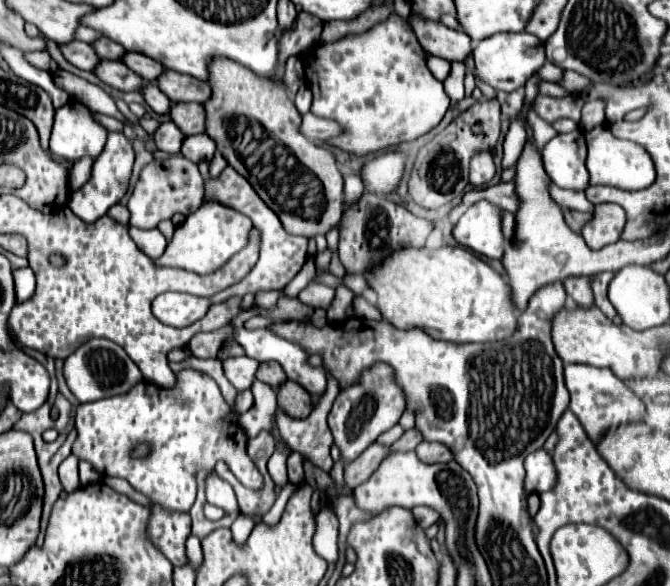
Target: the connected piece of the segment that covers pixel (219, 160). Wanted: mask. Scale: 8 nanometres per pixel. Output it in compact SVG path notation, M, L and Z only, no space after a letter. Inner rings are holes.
M217 152L215 158L209 162L209 176L211 176L211 178L219 178L219 174L225 170L225 166L227 166L225 158Z

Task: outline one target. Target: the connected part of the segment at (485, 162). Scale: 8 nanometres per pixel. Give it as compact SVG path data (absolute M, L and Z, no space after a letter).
M481 152L475 154L471 160L471 168L469 168L469 178L473 186L485 186L491 182L491 178L495 176L495 164L489 152Z

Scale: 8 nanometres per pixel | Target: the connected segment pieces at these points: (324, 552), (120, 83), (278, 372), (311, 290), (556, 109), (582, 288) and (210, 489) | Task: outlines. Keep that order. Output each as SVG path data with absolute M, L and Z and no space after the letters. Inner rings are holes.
M323 504L323 508L319 510L315 520L317 520L317 530L315 530L315 536L313 536L315 552L319 556L323 556L329 564L335 564L337 558L339 558L339 544L337 544L339 520L331 512L329 504Z
M101 60L101 64L97 66L95 74L109 86L123 90L123 92L141 92L145 80L139 78L139 74L135 74L131 68L123 66L123 62L107 62Z
M265 362L259 366L257 380L269 384L273 390L279 390L279 386L287 380L287 376L283 374L283 368L277 362Z
M309 284L305 290L301 290L299 300L311 308L323 308L327 310L335 298L335 288L325 284Z
M537 94L535 100L529 104L529 108L533 108L549 124L561 118L571 118L579 122L581 106L571 106L571 104L573 104L573 98L551 98L545 94Z
M587 276L567 278L563 286L567 290L567 298L569 298L571 306L579 306L579 308L591 308L591 306L595 306L595 302L593 302L593 290L591 290L591 284L589 284Z
M211 474L207 480L207 502L213 506L221 506L225 510L238 511L235 492L217 474Z

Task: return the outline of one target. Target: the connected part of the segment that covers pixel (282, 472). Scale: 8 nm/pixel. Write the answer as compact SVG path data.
M275 452L275 454L271 456L271 460L269 460L269 474L271 474L273 482L275 482L277 486L281 486L281 488L283 488L285 484L289 484L285 462L287 462L287 456L281 454L281 452Z

